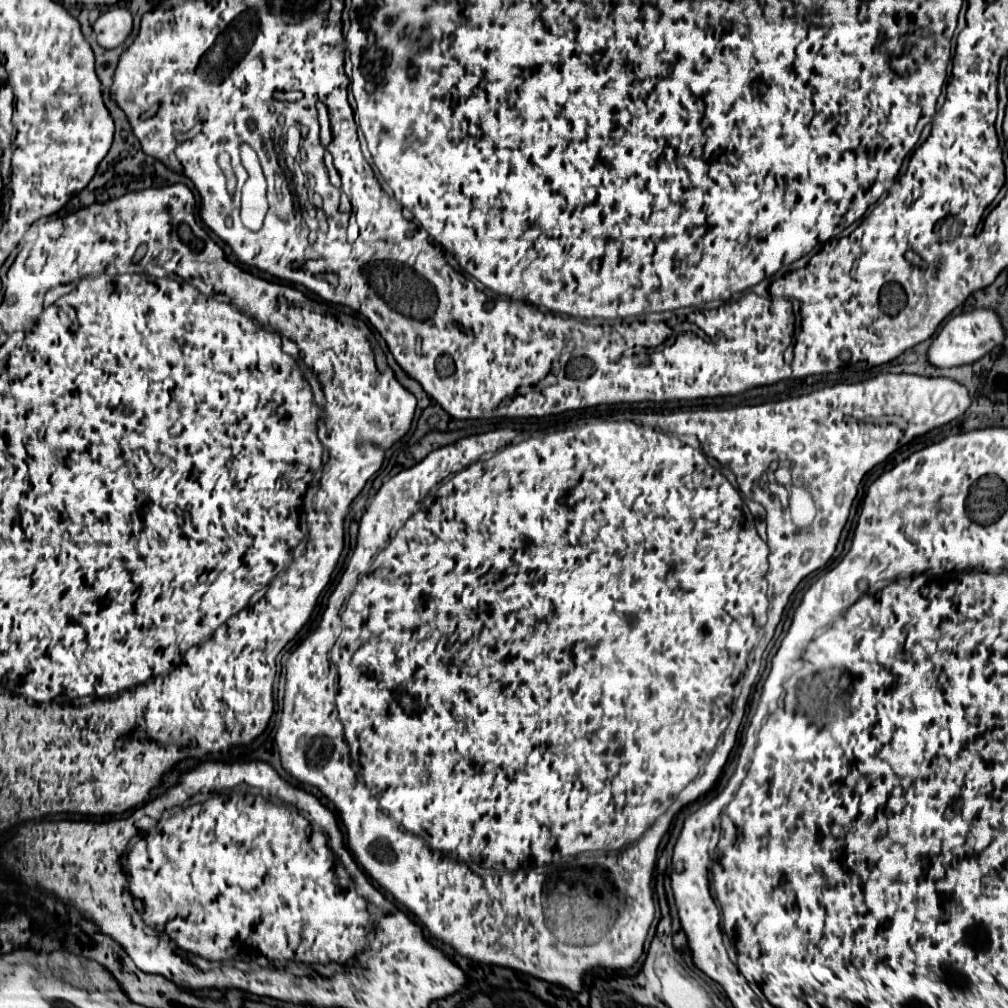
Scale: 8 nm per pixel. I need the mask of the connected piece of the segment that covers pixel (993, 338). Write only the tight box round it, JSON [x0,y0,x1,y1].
[927,308,1005,368]

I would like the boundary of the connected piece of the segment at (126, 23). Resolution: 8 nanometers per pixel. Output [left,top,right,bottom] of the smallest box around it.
[93,8,133,48]

